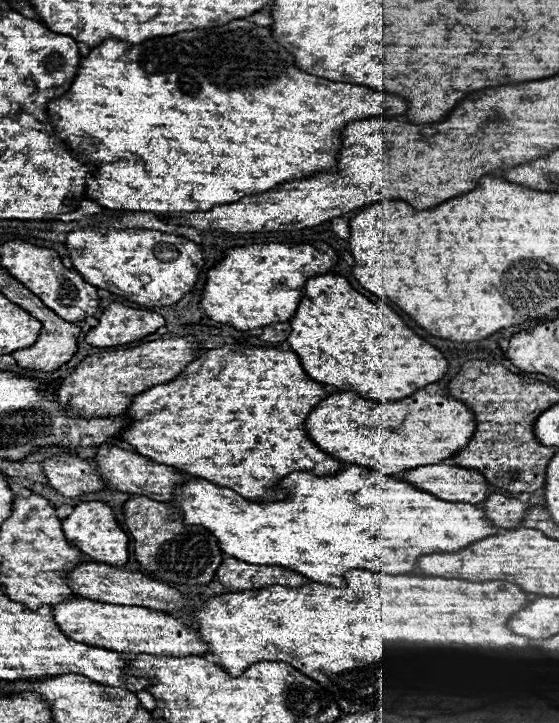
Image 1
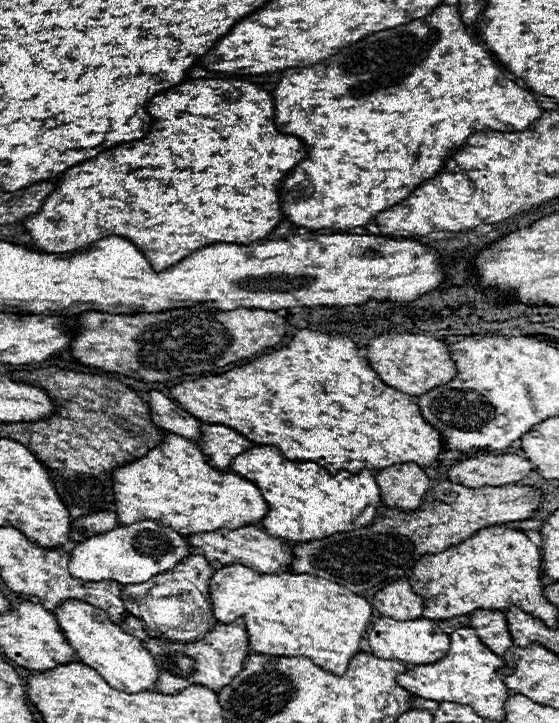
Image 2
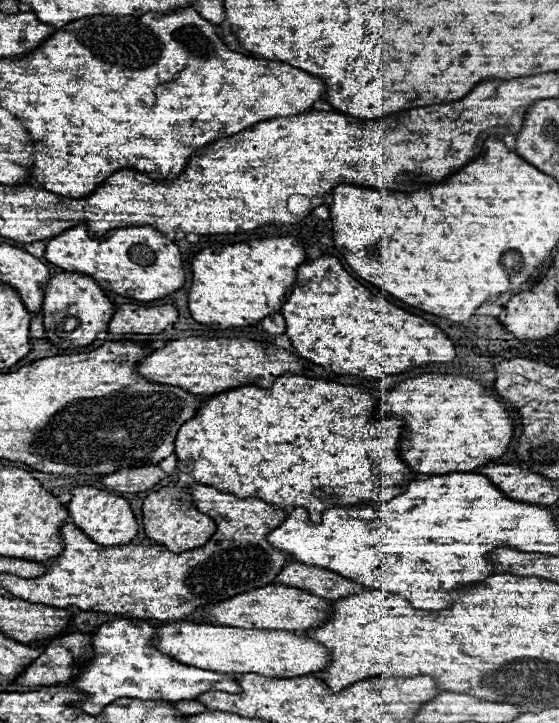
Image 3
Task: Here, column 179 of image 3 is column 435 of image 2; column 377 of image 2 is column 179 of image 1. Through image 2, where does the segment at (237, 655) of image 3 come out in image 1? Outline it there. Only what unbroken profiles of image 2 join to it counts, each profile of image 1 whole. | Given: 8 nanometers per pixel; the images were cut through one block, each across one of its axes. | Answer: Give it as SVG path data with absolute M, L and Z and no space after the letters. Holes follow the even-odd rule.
M72 598L54 604L52 614L64 636L76 642L86 642L90 646L152 656L204 656L208 650L192 626L168 614L140 606L112 606L88 598Z

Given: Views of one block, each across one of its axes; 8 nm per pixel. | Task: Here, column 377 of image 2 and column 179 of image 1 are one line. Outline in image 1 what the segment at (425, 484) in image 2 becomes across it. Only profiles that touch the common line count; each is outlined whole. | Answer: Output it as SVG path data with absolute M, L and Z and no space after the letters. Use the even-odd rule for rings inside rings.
M102 444L96 448L94 464L96 464L102 480L110 488L116 488L116 490L128 492L128 494L148 496L148 498L158 500L158 502L172 500L172 488L178 484L178 480L184 480L184 476L170 466L152 462L152 460L148 460L136 452L128 452L128 450L122 450L118 446L110 446L110 444Z

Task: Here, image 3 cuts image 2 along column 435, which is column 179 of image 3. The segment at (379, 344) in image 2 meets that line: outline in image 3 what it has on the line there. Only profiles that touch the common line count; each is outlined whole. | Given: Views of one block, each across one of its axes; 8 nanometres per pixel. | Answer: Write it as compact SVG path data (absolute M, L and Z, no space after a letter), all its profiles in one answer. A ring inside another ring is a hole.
M178 338L170 340L164 348L154 350L138 362L138 374L142 374L142 378L146 378L148 382L178 386L186 392L204 396L218 394L244 384L258 384L262 388L268 388L278 376L304 374L304 370L306 366L302 358L296 358L288 350L276 348L272 344L262 344L248 338Z

